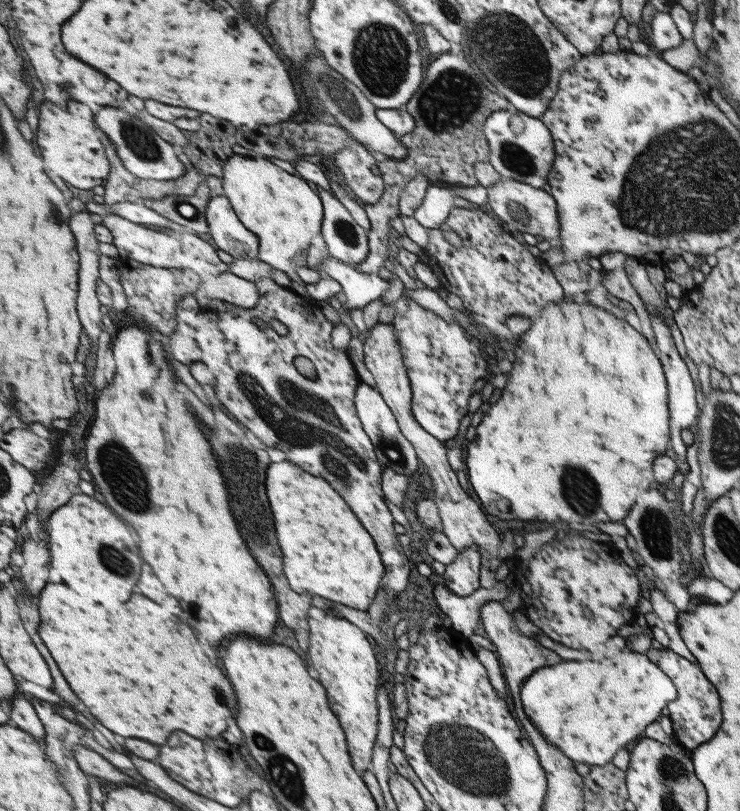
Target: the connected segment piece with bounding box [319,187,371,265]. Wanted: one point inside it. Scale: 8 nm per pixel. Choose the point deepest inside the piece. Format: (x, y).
(348, 241)

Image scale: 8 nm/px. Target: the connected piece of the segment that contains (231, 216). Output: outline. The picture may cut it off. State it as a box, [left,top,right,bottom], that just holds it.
[208,196,261,259]

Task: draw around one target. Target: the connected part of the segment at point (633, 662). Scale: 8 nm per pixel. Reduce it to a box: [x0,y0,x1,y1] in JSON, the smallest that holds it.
[523,636,678,766]

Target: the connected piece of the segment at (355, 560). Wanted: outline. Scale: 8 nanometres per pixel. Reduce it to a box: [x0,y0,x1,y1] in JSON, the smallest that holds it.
[268,460,385,611]

